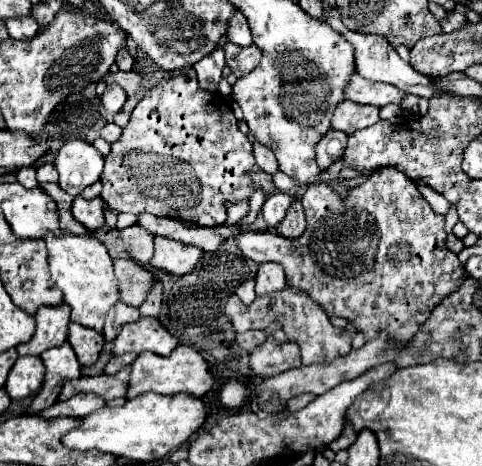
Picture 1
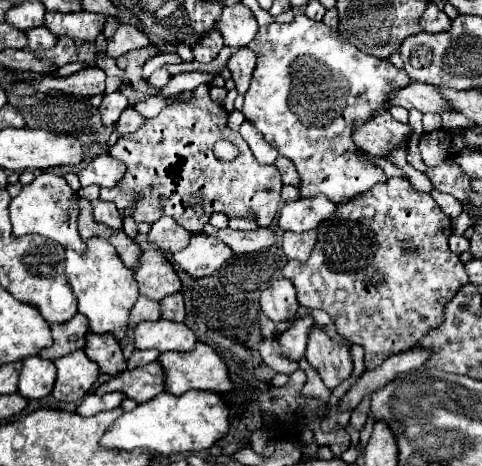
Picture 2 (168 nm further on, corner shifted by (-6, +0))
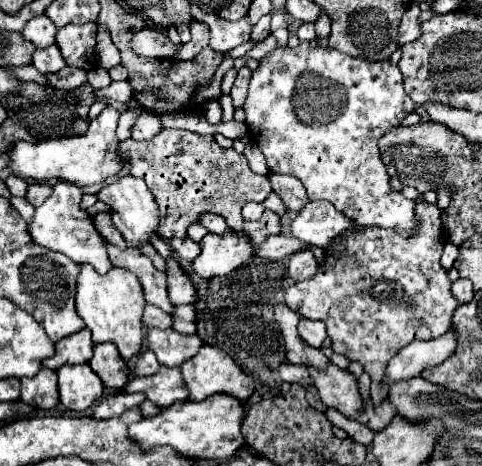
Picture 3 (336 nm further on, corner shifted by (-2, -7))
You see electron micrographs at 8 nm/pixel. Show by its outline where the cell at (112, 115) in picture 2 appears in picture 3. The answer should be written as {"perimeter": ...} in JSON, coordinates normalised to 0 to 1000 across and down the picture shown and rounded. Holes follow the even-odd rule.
{"perimeter":[[[224,225],[199,255],[187,260],[187,273],[170,290],[170,298],[124,294],[124,298],[91,298],[83,307],[58,307],[58,303],[33,307],[17,328],[17,337],[25,341],[21,350],[25,371],[54,388],[145,388],[162,401],[195,397],[228,376],[245,376],[261,354],[261,341],[249,333],[245,320],[249,303],[241,298],[245,247],[249,242]]]}

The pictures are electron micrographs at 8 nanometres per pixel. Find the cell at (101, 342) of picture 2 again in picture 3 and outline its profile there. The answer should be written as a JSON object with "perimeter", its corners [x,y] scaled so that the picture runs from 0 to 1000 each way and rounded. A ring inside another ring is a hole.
{"perimeter":[[[207,736],[195,745],[195,766],[187,775],[187,788],[228,835],[257,835],[257,826],[266,822],[270,809],[266,783],[249,766],[241,740],[232,736]]]}

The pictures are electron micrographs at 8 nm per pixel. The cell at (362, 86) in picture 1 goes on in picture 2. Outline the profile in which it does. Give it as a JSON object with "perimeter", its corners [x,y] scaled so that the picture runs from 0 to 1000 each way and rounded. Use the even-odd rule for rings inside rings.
{"perimeter":[[[851,176],[838,189],[822,189],[822,197],[805,202],[805,227],[834,227],[842,236],[867,232],[871,240],[905,240],[913,245],[917,236],[938,236],[938,227],[913,210],[905,189],[892,180],[871,180],[871,176]]]}

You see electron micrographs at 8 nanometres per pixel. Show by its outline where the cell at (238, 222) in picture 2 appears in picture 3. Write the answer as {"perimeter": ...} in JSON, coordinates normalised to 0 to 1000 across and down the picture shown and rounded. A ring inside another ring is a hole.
{"perimeter":[[[419,457],[411,466],[411,479],[423,483],[436,500],[465,500],[473,491],[473,483],[456,470],[456,461],[440,461],[440,457]]]}

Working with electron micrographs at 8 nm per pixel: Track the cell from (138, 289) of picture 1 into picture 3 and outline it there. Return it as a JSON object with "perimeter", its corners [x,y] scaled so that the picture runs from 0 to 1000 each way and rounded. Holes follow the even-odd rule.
{"perimeter":[[[349,556],[344,560],[349,569],[349,633],[353,633],[353,646],[361,655],[378,655],[378,650],[402,650],[407,646],[407,616],[402,607],[394,603],[394,594],[378,582],[373,564],[365,556]]]}

